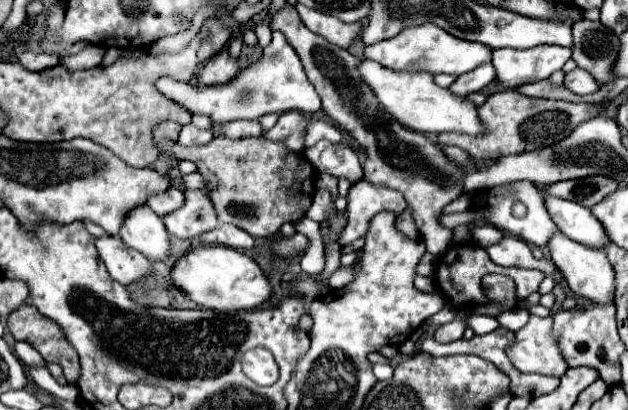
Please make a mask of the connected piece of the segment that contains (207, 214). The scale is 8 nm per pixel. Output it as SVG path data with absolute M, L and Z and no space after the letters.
M184 191L186 203L164 217L164 225L170 235L178 239L192 239L200 233L212 231L218 227L216 209L204 191Z

